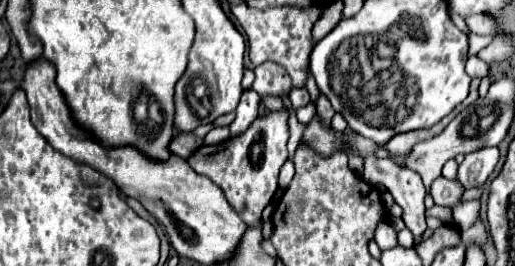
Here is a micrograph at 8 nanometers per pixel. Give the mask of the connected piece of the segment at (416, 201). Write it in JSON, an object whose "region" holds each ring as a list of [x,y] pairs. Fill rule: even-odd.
{"region":[[[345,130],[345,134],[349,134],[351,138],[353,138],[353,144],[363,152],[363,156],[365,156],[365,172],[363,172],[363,178],[367,180],[367,182],[371,182],[371,184],[383,184],[387,190],[389,190],[389,194],[395,198],[395,202],[403,208],[403,222],[405,222],[405,226],[411,230],[411,234],[413,234],[413,248],[417,246],[417,244],[421,244],[421,236],[423,236],[423,232],[427,230],[427,224],[425,224],[425,204],[423,204],[423,200],[425,200],[425,186],[423,186],[423,182],[421,182],[421,176],[417,174],[417,172],[413,172],[413,170],[409,170],[409,168],[403,168],[403,166],[397,166],[393,160],[377,160],[375,158],[375,148],[377,148],[377,144],[375,142],[369,142],[367,138],[363,138],[363,136],[359,136],[357,132],[353,132],[353,130]]]}

